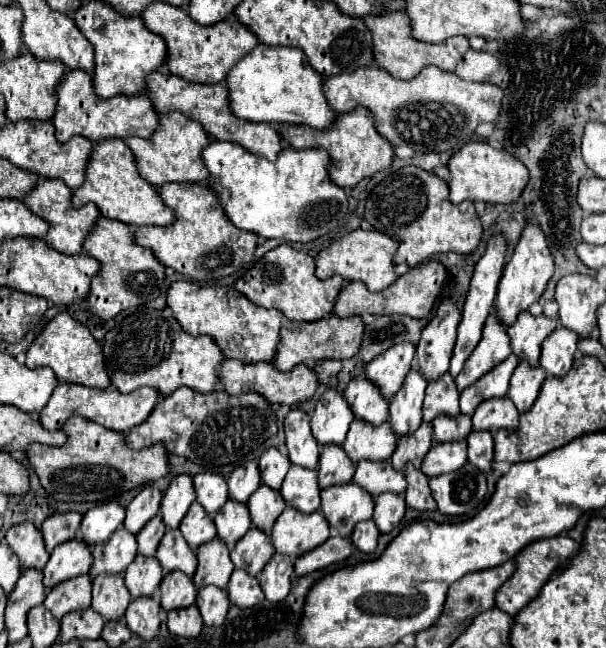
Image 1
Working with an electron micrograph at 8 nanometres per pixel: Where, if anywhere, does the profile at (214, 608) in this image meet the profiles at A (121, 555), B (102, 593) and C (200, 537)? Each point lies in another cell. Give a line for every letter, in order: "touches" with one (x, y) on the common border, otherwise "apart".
A: apart
B: apart
C: apart

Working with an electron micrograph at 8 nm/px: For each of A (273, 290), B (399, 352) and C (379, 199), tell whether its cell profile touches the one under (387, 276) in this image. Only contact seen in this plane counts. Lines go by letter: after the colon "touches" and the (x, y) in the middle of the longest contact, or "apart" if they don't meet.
A: touches (328, 277)
B: apart
C: touches (394, 238)

